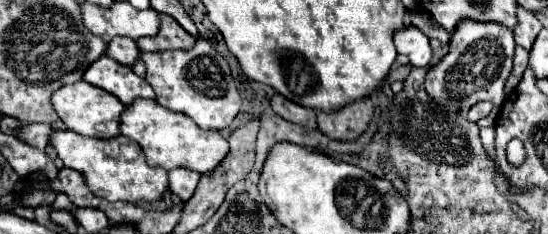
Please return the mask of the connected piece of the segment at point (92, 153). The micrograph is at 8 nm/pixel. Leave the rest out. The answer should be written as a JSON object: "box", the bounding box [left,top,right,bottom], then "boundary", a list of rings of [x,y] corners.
{"box":[51,130,169,204],"boundary":[[[65,130],[65,132],[53,132],[51,144],[55,146],[59,158],[65,162],[65,168],[77,170],[85,178],[87,188],[95,196],[105,198],[109,202],[117,202],[117,200],[133,202],[133,204],[137,204],[141,200],[155,202],[155,200],[161,200],[165,196],[165,192],[169,190],[167,172],[163,168],[147,166],[141,150],[137,152],[137,158],[133,158],[133,160],[127,160],[121,154],[119,148],[123,144],[139,148],[131,138],[117,136],[117,138],[111,138],[111,140],[99,140],[99,138],[85,138],[85,136],[71,132],[71,130]]]}

